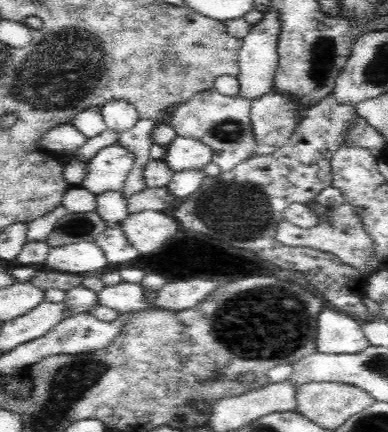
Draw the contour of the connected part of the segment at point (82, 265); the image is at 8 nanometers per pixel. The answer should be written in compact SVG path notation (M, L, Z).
M81 242L51 247L45 263L56 272L83 274L104 269L109 261L94 242Z

